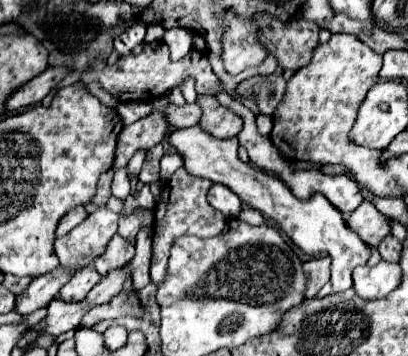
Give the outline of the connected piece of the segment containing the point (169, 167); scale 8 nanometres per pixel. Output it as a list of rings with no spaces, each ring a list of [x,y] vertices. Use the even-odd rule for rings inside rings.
[[[176,152],[164,155],[160,161],[160,180],[168,182],[173,173],[181,166],[183,166],[183,159]]]

